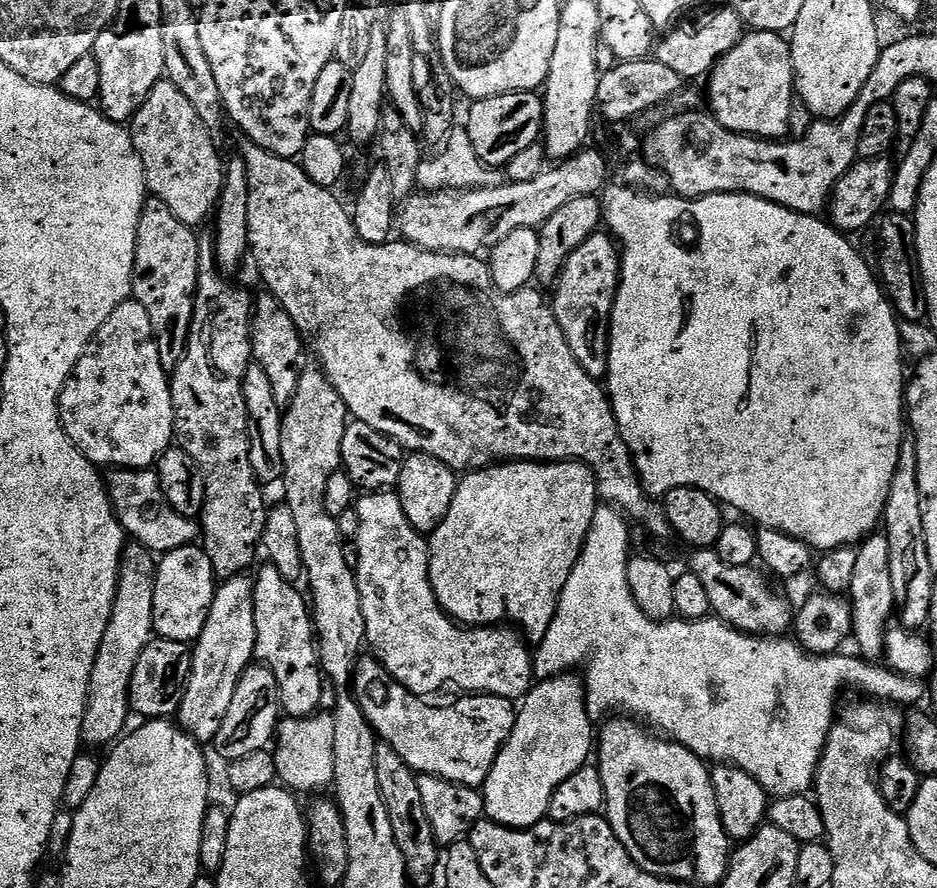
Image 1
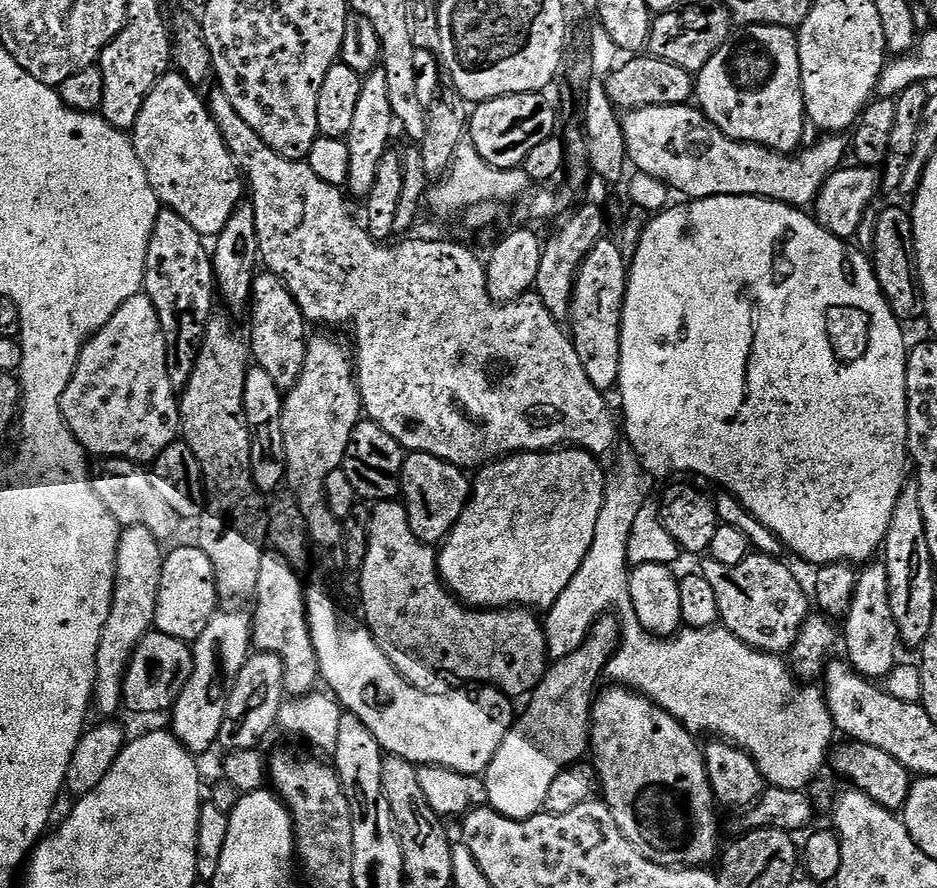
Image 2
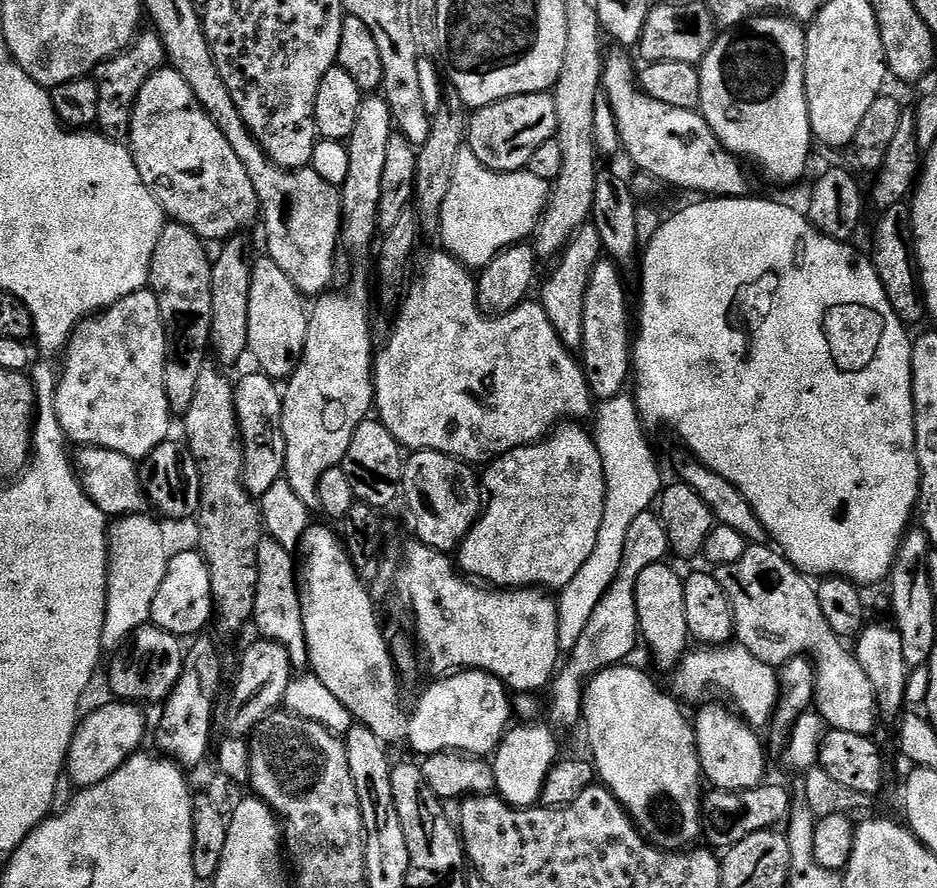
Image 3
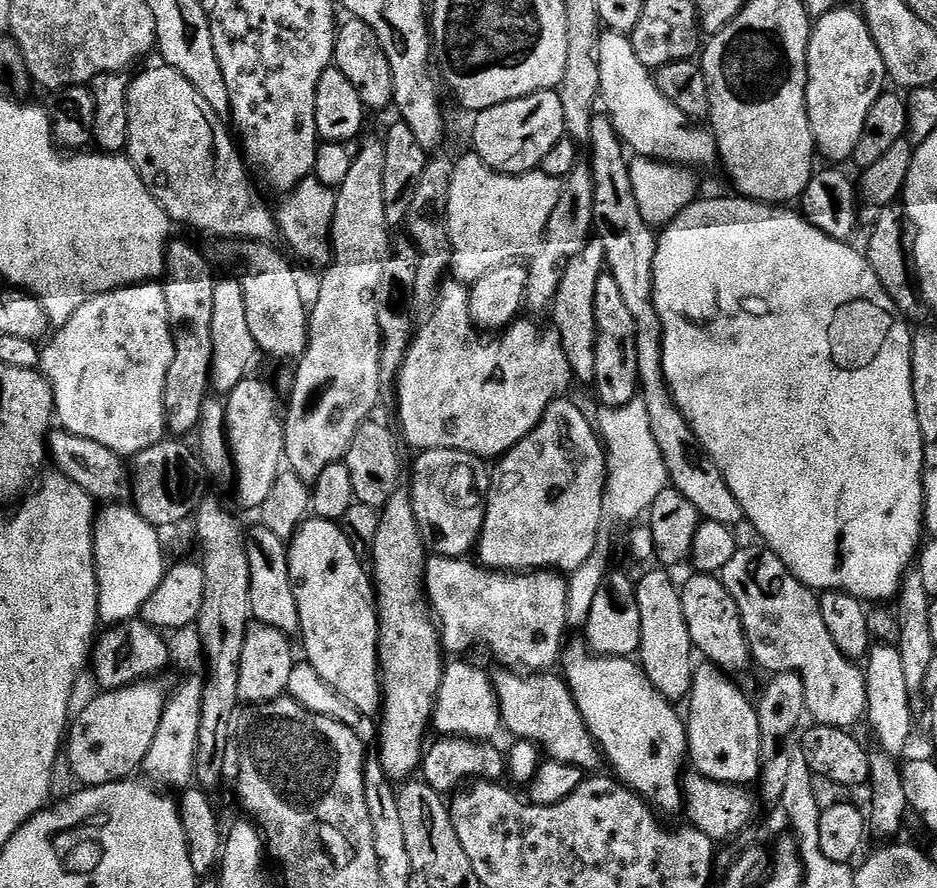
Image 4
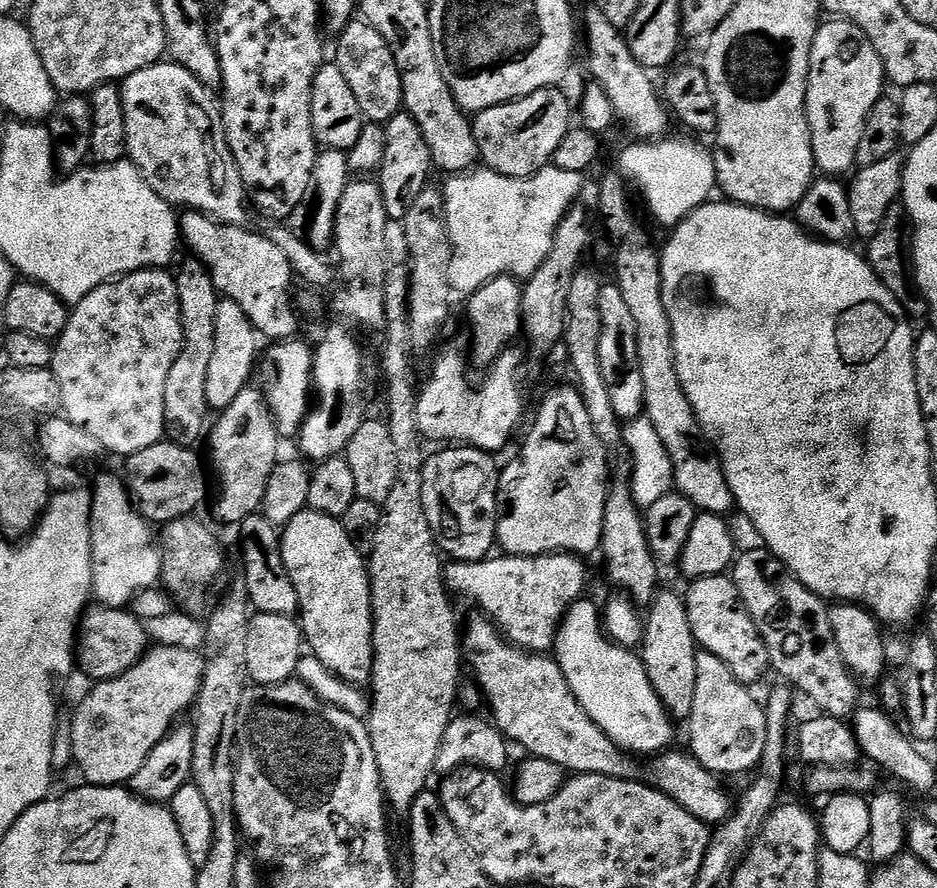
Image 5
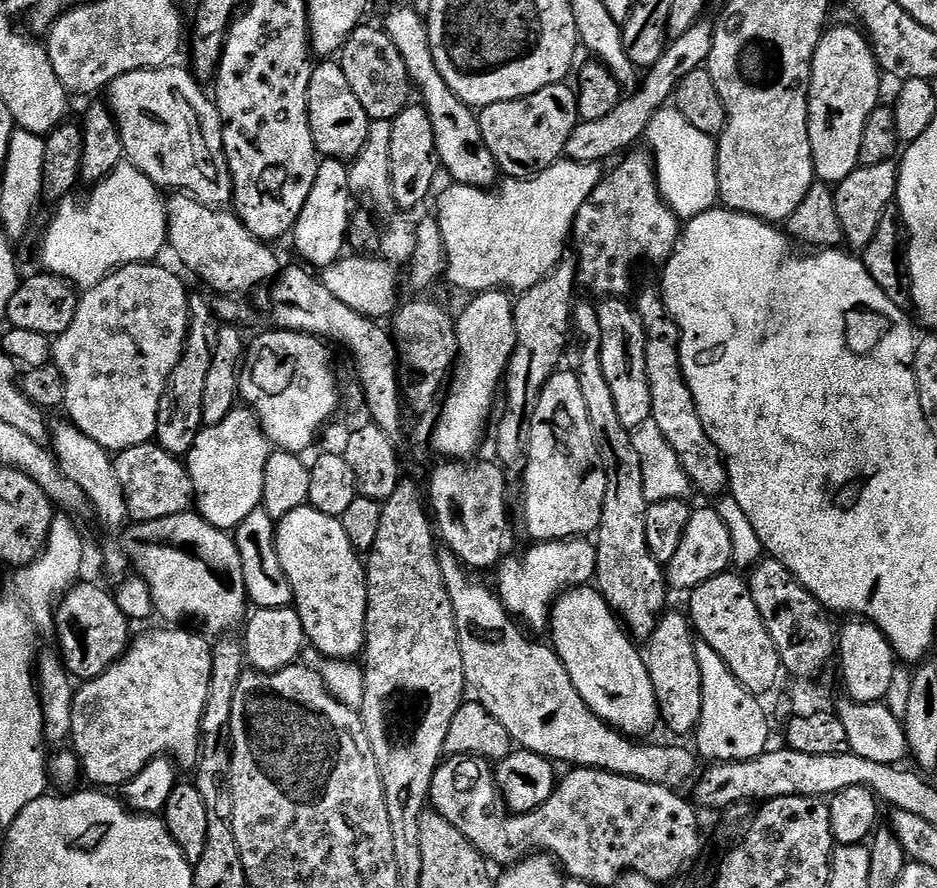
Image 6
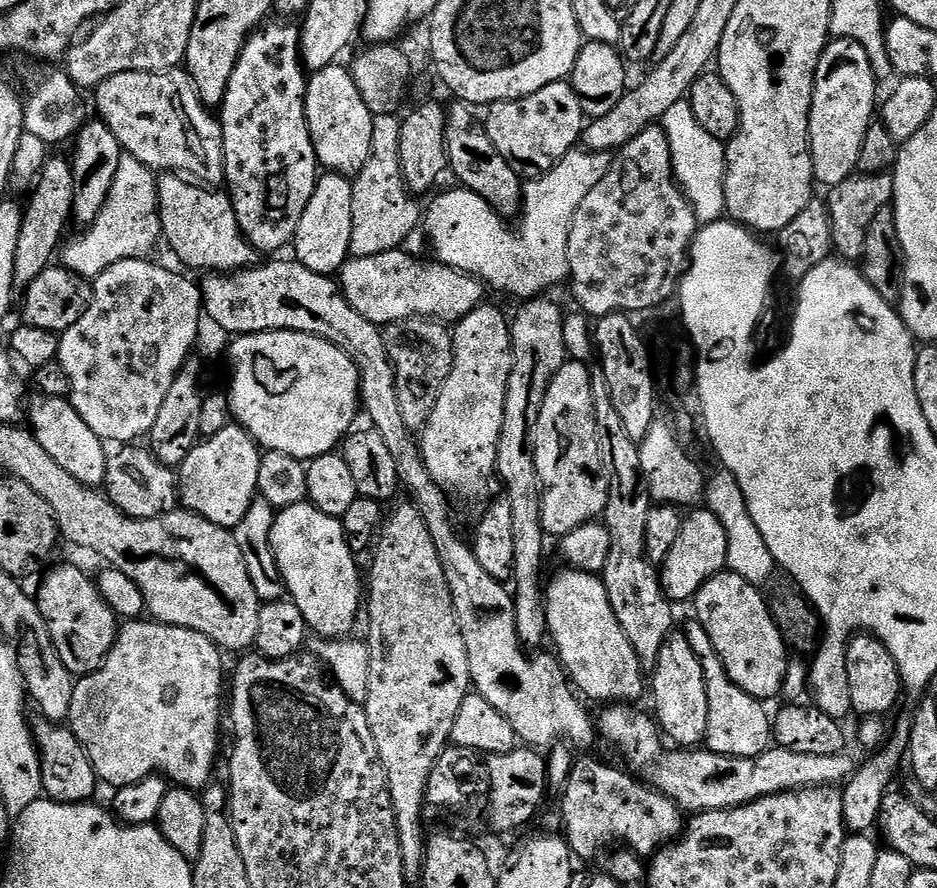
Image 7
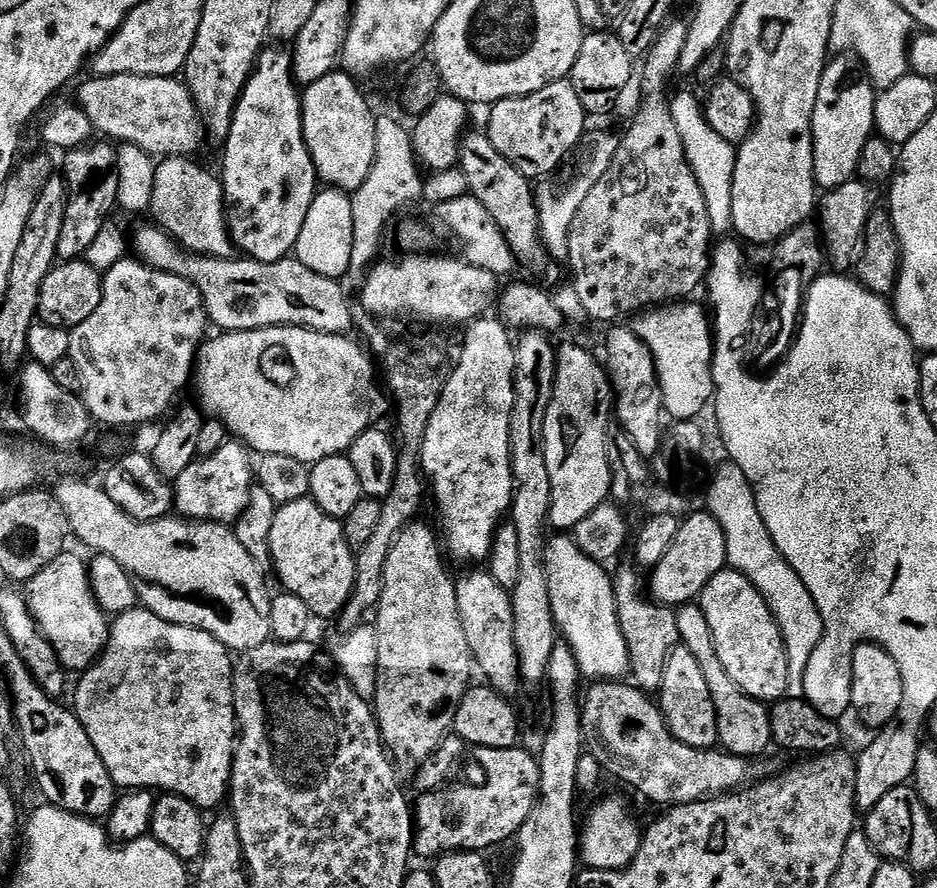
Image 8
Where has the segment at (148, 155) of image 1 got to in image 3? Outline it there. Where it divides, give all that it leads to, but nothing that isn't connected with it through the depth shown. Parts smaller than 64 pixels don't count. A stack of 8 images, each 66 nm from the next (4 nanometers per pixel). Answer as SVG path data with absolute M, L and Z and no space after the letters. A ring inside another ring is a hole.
M165 66L142 86L126 137L142 182L175 223L194 230L205 242L223 242L261 219L258 194L246 166L222 138L222 130L202 110L194 90L176 69Z

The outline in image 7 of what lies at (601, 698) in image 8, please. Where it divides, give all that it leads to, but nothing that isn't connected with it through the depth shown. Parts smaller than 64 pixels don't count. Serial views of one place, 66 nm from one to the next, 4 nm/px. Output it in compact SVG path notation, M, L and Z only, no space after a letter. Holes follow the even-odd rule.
M612 702L601 708L604 709L600 720L598 716L599 739L616 748L625 760L627 771L657 788L685 814L721 812L779 792L797 792L799 788L840 786L858 767L857 761L852 761L848 754L794 754L794 750L779 746L769 746L762 754L750 758L734 758L707 750L668 749L664 748L662 733L649 713L647 716L639 712L628 702Z

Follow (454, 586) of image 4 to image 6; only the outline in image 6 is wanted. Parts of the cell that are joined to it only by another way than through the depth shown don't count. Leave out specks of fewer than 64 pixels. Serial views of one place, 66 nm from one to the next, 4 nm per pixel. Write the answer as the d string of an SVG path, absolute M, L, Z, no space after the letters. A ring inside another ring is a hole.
M580 538L549 540L537 543L521 560L505 559L499 565L500 588L498 595L505 608L529 633L540 632L549 627L552 606L557 596L570 588L584 586L596 575L596 550L591 543Z

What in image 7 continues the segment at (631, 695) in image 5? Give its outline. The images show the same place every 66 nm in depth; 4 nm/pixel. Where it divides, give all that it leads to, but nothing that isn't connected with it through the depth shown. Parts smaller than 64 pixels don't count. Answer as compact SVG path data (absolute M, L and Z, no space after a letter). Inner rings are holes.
M564 566L549 584L547 581L544 609L548 636L556 643L558 659L569 681L585 697L604 700L600 702L636 702L643 692L645 695L645 669L638 662L638 654L634 654L634 646L622 634L618 618L610 610L604 581L597 573Z

